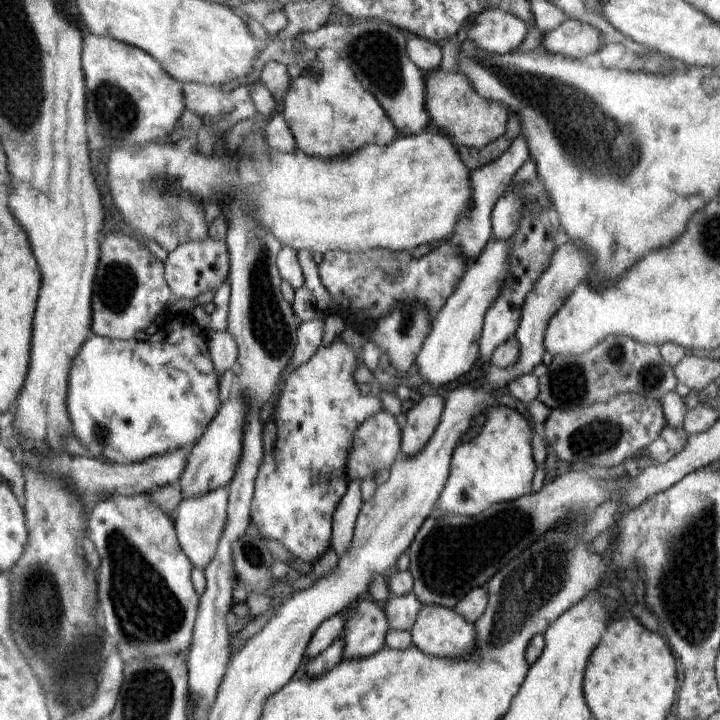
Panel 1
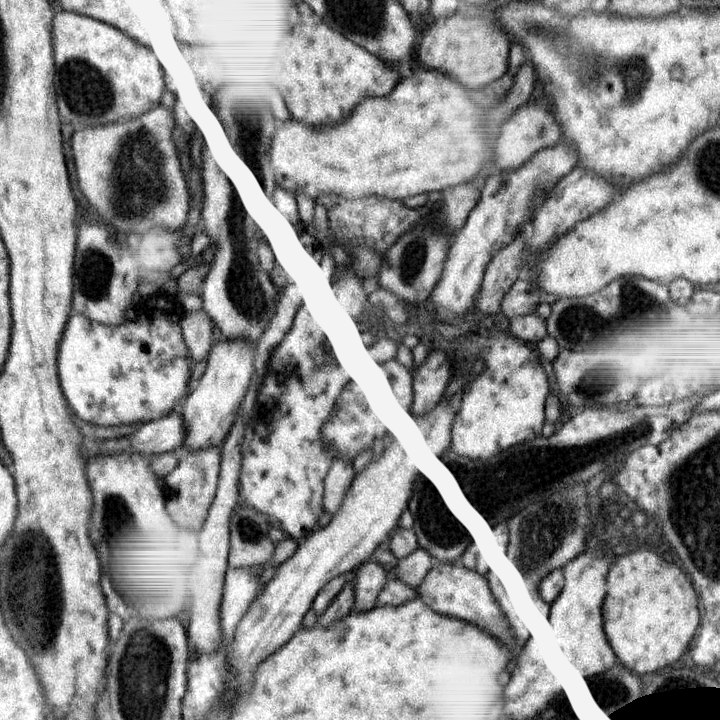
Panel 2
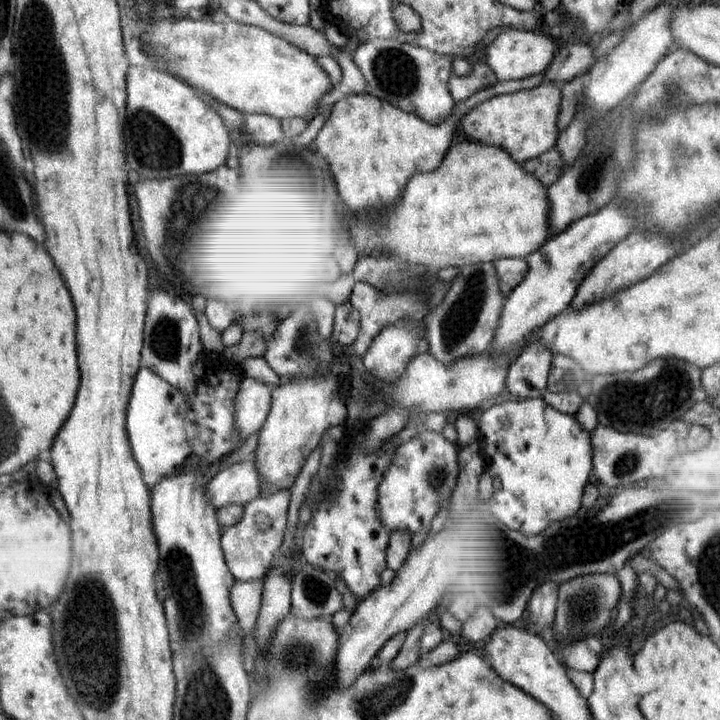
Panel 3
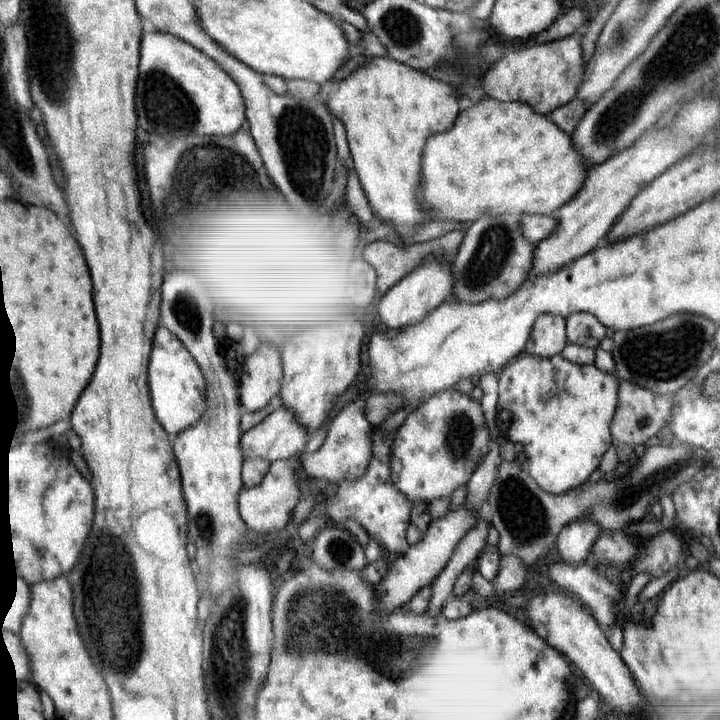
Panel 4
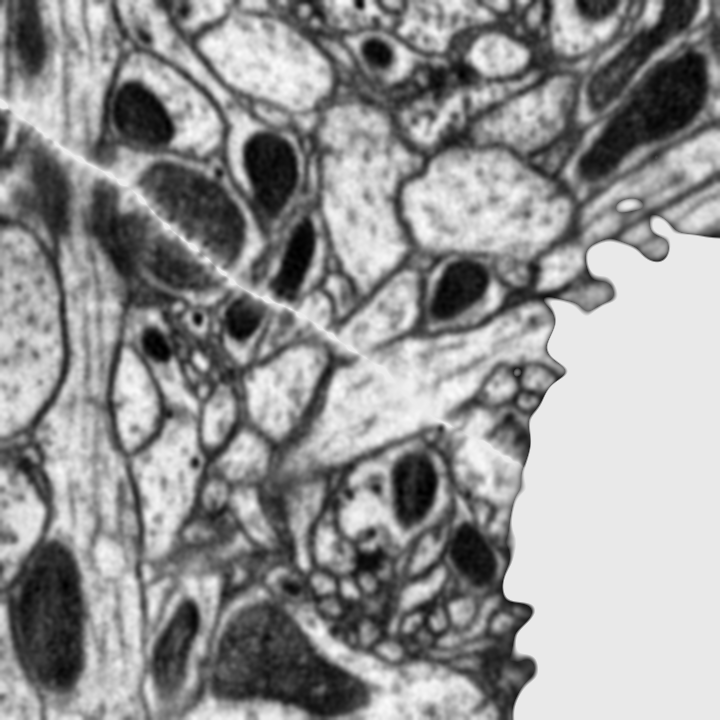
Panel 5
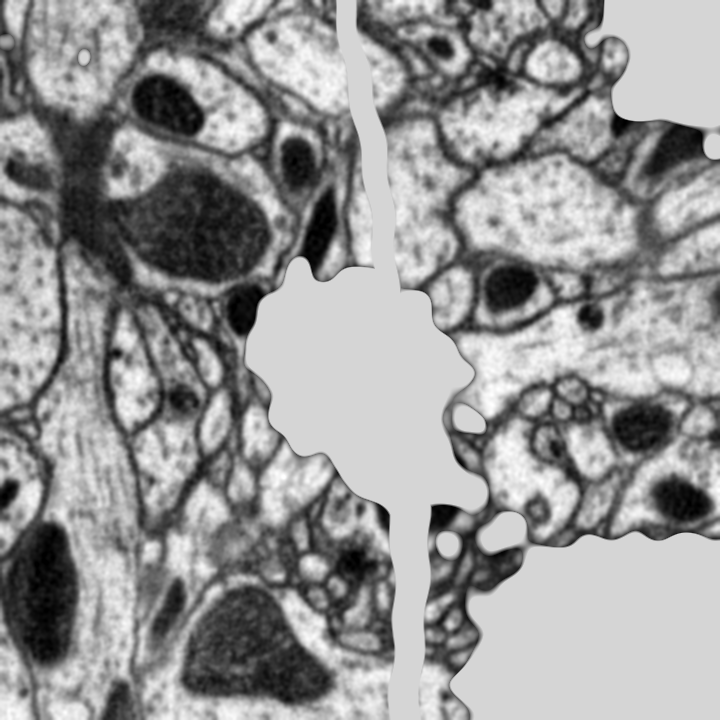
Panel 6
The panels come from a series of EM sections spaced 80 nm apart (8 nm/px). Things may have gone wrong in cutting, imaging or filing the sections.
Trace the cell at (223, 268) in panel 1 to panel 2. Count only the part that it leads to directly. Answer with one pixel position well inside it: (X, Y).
(159, 252)

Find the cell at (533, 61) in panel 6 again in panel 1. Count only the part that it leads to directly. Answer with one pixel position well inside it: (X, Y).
(498, 32)

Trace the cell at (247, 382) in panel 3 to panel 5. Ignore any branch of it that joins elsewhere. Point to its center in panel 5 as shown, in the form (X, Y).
(222, 412)

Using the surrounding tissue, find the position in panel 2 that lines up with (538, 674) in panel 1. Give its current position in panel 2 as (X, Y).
(556, 616)

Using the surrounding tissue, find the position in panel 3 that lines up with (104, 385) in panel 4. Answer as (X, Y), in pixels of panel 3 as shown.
(85, 420)

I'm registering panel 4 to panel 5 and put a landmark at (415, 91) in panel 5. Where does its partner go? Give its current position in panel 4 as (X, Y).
(440, 53)

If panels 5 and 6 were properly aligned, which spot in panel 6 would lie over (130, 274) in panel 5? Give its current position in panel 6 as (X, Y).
(130, 257)

